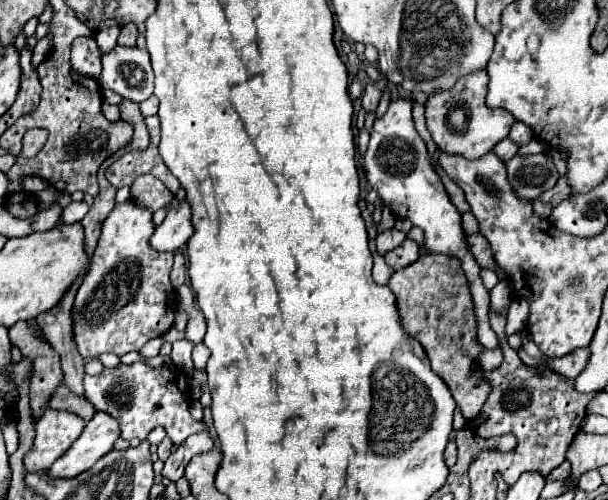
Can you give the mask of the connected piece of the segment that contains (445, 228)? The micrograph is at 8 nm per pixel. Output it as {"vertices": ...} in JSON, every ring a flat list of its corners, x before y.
{"vertices":[[406,98,394,100,388,106,388,112,374,122,364,162,366,162,368,182,380,194,382,202,394,212,396,218,408,218,414,226,418,226,424,232,424,250,428,254,454,256,462,262,462,270,470,282,474,310,476,310,478,342,482,342,482,346,486,346,486,348,496,348,498,336,490,328,490,320,488,320,490,298,480,280,480,266,470,252,468,236,462,228,462,216,456,210,456,206,450,202,440,176,432,170,432,166,428,162,426,144,420,138,420,134,416,132,414,122,412,122,412,102,410,100,406,100]]}

